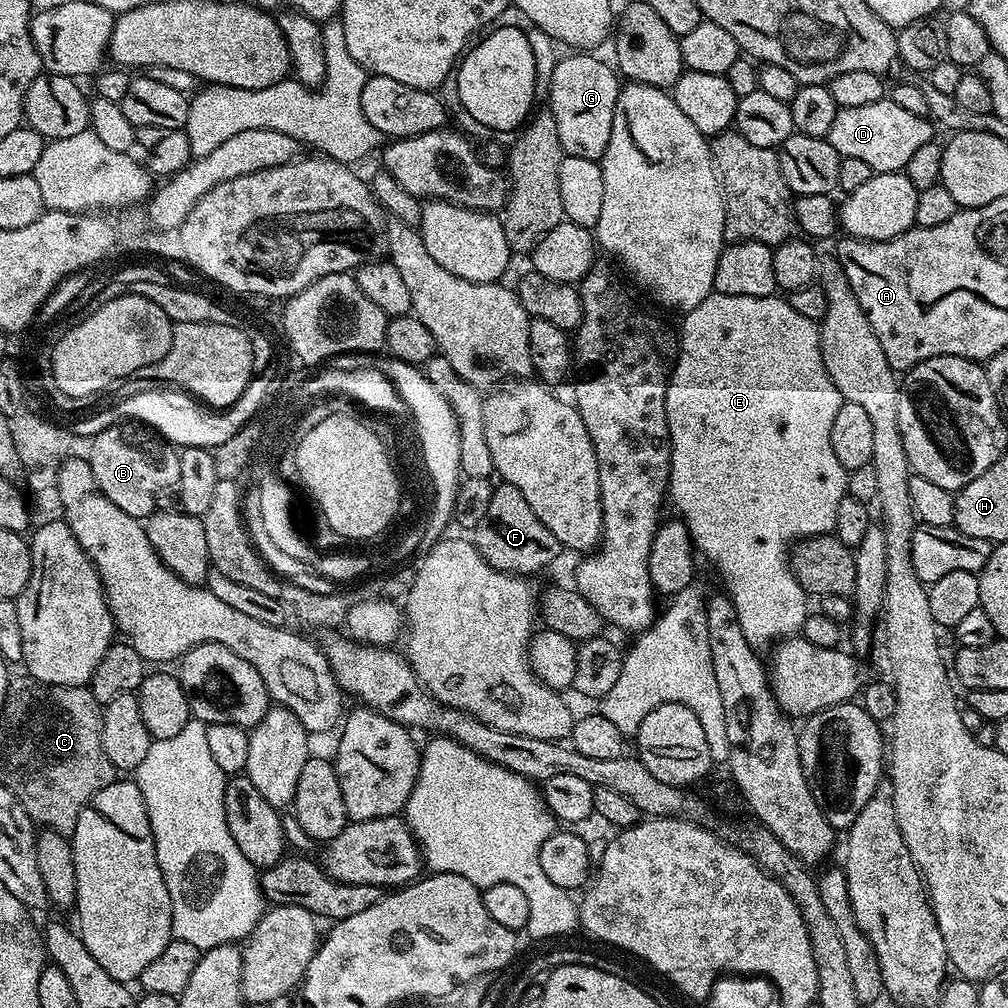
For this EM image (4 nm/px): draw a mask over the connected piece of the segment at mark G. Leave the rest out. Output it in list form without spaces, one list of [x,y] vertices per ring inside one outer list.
[[[596,54],[568,55],[572,56],[553,66],[552,81],[548,84],[548,100],[552,103],[549,105],[554,122],[558,122],[558,138],[562,138],[567,155],[599,161],[610,142],[622,80],[617,69],[599,60]]]

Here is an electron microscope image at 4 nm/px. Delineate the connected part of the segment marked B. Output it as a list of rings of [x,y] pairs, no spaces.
[[[119,427],[102,430],[92,437],[93,445],[88,459],[90,470],[94,470],[94,482],[118,506],[118,510],[126,510],[134,519],[143,521],[157,511],[156,499],[160,496],[160,468],[140,448],[135,448],[120,433]]]

